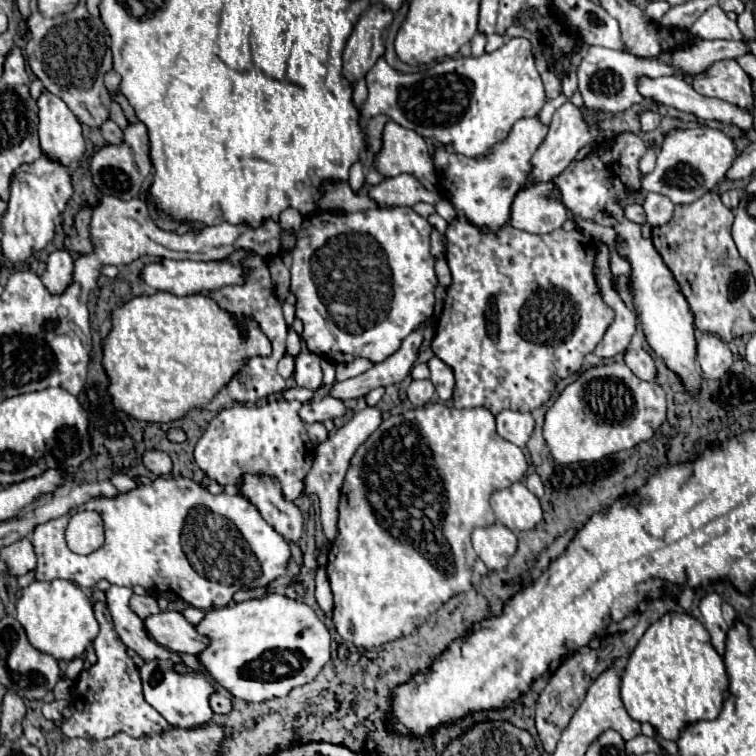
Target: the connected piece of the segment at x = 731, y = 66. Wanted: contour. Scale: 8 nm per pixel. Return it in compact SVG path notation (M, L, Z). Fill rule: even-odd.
M721 60L709 66L701 74L683 76L693 90L701 96L713 96L747 110L753 108L753 94L751 94L751 78L749 74L737 64L737 60Z

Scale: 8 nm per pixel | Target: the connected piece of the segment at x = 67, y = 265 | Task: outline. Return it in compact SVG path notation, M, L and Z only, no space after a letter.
M55 250L49 258L47 258L47 270L41 276L41 282L45 284L45 288L51 294L63 294L69 288L69 282L73 282L73 258L67 250Z

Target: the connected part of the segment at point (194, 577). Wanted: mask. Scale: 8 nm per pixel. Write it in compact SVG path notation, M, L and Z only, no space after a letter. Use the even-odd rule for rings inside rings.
M159 476L151 486L135 486L129 492L121 492L113 498L93 498L91 502L83 504L85 510L95 510L101 514L105 522L105 542L103 546L87 556L73 554L65 544L65 528L67 520L73 512L53 518L45 524L35 526L31 534L31 544L37 554L37 570L35 580L71 580L81 588L93 588L101 578L111 584L119 586L143 586L149 592L173 592L187 604L201 608L205 612L213 610L215 606L215 582L225 586L239 586L239 588L257 588L267 586L275 578L283 576L291 558L289 542L277 534L259 514L259 510L245 500L241 494L209 494L197 482L189 478L163 478Z

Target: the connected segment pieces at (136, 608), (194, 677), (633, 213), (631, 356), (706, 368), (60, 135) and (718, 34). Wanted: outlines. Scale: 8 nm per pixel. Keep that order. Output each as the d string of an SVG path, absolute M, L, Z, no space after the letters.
M133 594L129 606L131 606L131 610L133 610L139 618L147 618L149 614L157 614L157 612L159 612L157 600L155 600L155 596L151 596L151 594L145 594L145 596Z
M149 660L141 668L141 680L143 680L143 694L145 700L171 724L171 726L181 726L181 728L193 728L193 726L203 726L213 718L213 710L209 706L209 696L215 694L215 688L211 680L199 672L199 670L189 670L187 674L181 674L169 666L169 662L161 660Z
M633 204L633 206L625 206L625 218L631 220L631 222L641 224L641 222L645 220L645 212L643 212L643 208L637 206L637 204Z
M643 348L627 350L625 352L625 362L627 362L627 366L633 370L633 374L637 378L647 380L647 382L655 382L657 368L655 368L655 362L653 362L653 358L649 356L647 350L643 350Z
M703 334L697 340L697 362L707 380L717 380L731 368L733 356L729 346L721 338Z
M43 90L39 100L39 140L43 152L69 166L85 152L85 138L77 116L65 106L61 98Z
M715 4L697 22L691 26L691 34L699 40L715 40L715 38L727 38L727 40L741 40L741 32L737 28L737 22L727 18L727 14Z

